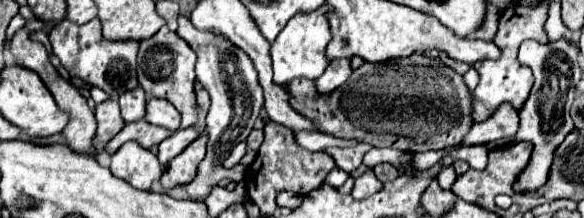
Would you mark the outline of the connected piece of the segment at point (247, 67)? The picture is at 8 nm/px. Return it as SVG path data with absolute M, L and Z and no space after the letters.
M178 16L178 34L182 40L188 42L188 46L196 52L196 78L198 82L210 92L212 106L206 116L206 132L208 132L208 152L206 158L200 164L200 174L196 176L194 182L186 186L190 200L204 200L208 192L224 178L226 168L222 168L222 160L232 152L232 148L246 140L250 130L254 128L254 120L258 118L264 98L260 84L256 80L256 70L248 56L226 42L224 38L212 34L212 32L202 32L192 26L190 18Z

